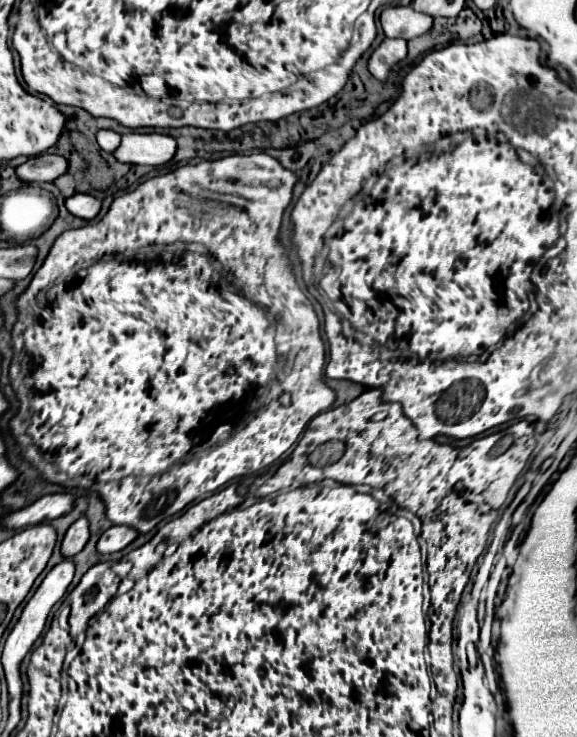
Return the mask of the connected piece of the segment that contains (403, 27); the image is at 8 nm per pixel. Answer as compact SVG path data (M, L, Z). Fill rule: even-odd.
M389 6L381 12L381 26L387 38L411 40L427 34L433 26L433 18L411 6Z

